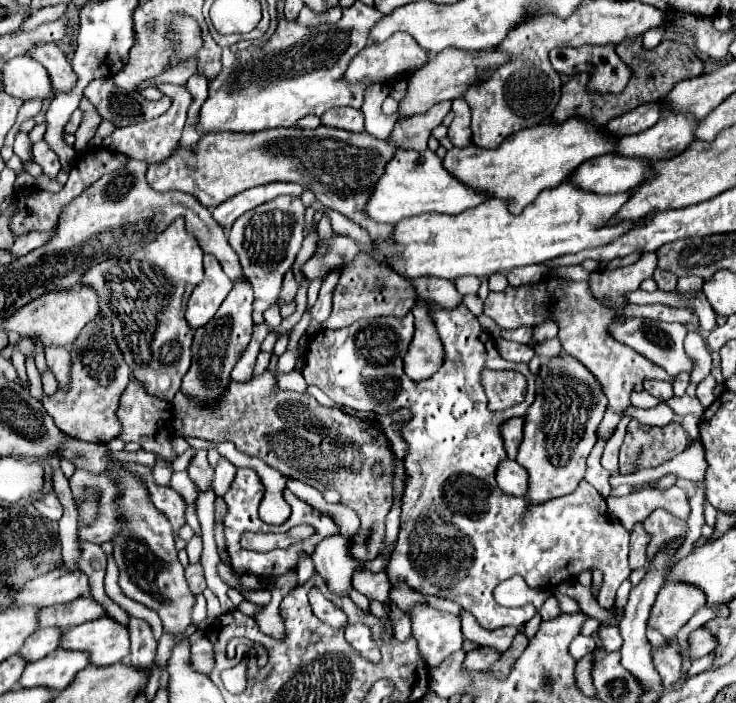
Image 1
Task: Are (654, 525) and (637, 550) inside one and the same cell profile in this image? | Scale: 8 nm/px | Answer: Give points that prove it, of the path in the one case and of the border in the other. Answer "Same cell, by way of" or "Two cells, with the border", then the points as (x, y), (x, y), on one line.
Two cells, with the border (641, 523), (643, 526), (643, 531), (646, 531), (647, 535), (651, 536), (650, 545), (649, 547), (647, 547), (648, 560)

